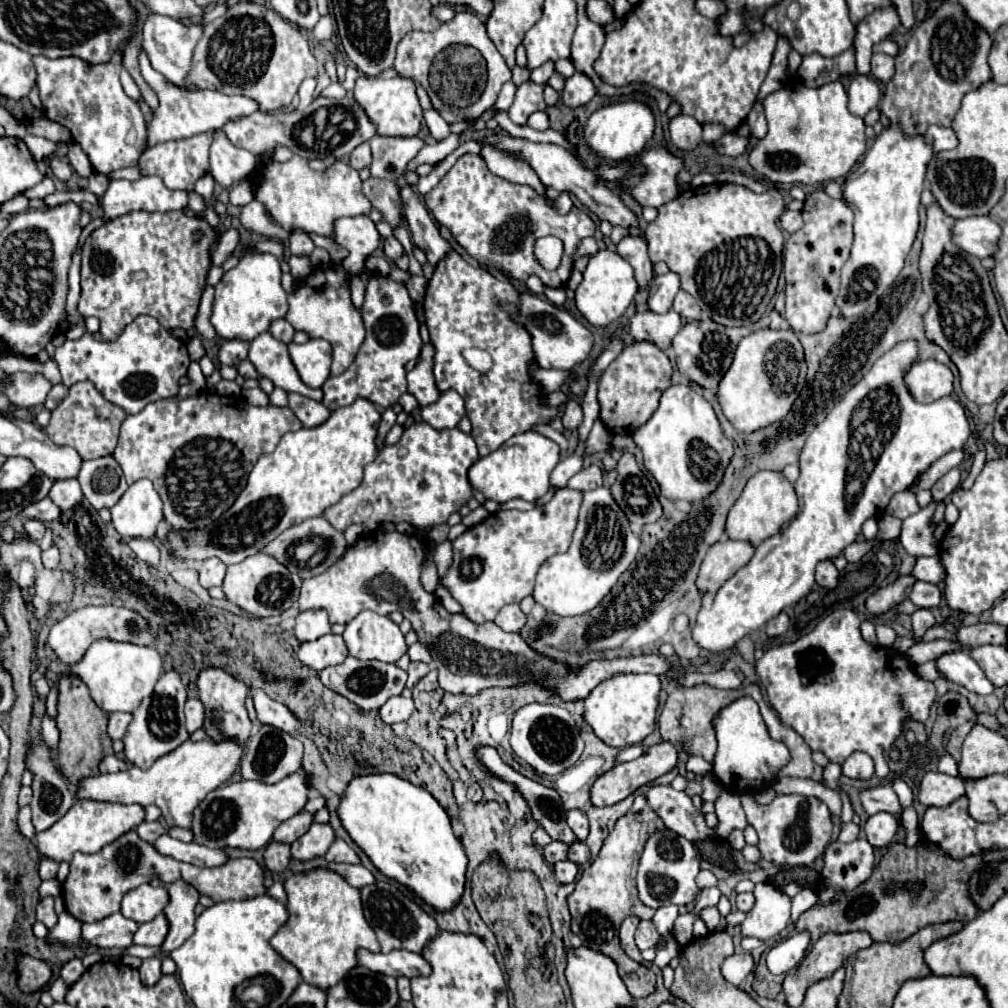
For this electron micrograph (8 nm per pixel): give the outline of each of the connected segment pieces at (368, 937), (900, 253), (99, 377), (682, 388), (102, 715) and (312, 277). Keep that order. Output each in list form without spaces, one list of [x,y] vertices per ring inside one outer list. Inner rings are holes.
[[[314,867],[314,871],[306,873],[294,873],[284,879],[284,889],[288,895],[288,913],[290,919],[278,929],[278,933],[270,939],[270,945],[286,959],[290,961],[302,975],[302,979],[310,985],[316,985],[320,989],[328,989],[334,983],[338,983],[352,967],[358,965],[356,961],[356,949],[364,947],[372,953],[380,951],[378,939],[372,931],[372,927],[364,919],[360,891],[350,887],[336,871],[326,867]]]
[[[892,123],[886,131],[882,131],[870,151],[864,155],[864,161],[850,173],[842,185],[844,203],[854,211],[854,245],[850,251],[850,259],[842,267],[842,285],[840,295],[836,299],[836,307],[842,317],[852,317],[868,309],[874,301],[882,297],[886,287],[894,283],[904,267],[904,259],[914,243],[918,231],[918,209],[920,209],[920,193],[924,189],[926,165],[934,157],[934,149],[924,141],[924,135],[908,137],[900,129],[898,123]]]
[[[140,315],[138,319],[134,319],[122,331],[122,335],[118,339],[108,341],[108,343],[96,341],[90,333],[84,333],[78,341],[66,341],[64,345],[56,347],[54,361],[60,367],[60,373],[62,373],[62,379],[64,379],[66,387],[70,387],[70,385],[74,385],[78,381],[92,381],[98,387],[98,391],[110,403],[122,407],[128,415],[140,413],[152,401],[174,397],[178,393],[180,379],[186,375],[186,369],[190,365],[190,357],[188,357],[186,345],[180,339],[172,337],[154,317],[148,317],[148,315]]]
[[[670,385],[656,413],[632,433],[644,455],[644,467],[654,475],[664,497],[676,501],[702,501],[722,481],[724,469],[734,455],[732,443],[724,437],[710,403],[688,385]]]
[[[62,675],[60,679],[60,685],[58,685],[58,715],[56,715],[56,721],[58,721],[58,729],[60,729],[60,745],[58,745],[58,767],[62,771],[62,775],[72,783],[72,785],[78,785],[84,777],[90,777],[90,775],[98,775],[98,763],[106,757],[106,755],[112,755],[112,739],[108,737],[106,733],[106,725],[108,725],[108,713],[102,711],[94,699],[90,697],[88,693],[88,687],[74,675]]]
[[[316,267],[294,293],[288,295],[288,313],[286,321],[296,331],[306,331],[310,337],[326,339],[334,347],[334,363],[332,375],[340,375],[354,361],[362,341],[364,341],[364,323],[360,311],[354,309],[350,301],[350,285],[346,279],[346,271],[340,267],[334,271],[332,267]]]

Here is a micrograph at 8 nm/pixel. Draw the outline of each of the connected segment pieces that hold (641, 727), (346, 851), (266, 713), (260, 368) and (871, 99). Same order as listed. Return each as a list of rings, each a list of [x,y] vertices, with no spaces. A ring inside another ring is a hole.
[[[616,675],[600,683],[584,699],[584,721],[594,729],[596,737],[610,747],[628,747],[642,743],[656,725],[660,677],[656,675]]]
[[[334,839],[324,859],[332,863],[360,863],[360,857],[342,839]]]
[[[250,689],[252,699],[254,699],[254,709],[258,715],[258,721],[264,725],[272,725],[276,729],[282,729],[290,735],[298,735],[300,729],[300,721],[290,713],[290,709],[286,709],[282,703],[270,699],[264,691],[258,689]]]
[[[262,333],[250,341],[248,359],[254,363],[258,375],[270,379],[276,387],[322,401],[322,391],[306,387],[298,377],[298,371],[290,361],[286,343],[274,339],[270,333]]]
[[[856,75],[850,83],[848,97],[850,97],[850,111],[858,117],[864,117],[870,109],[876,109],[880,103],[880,87],[874,79],[866,75]]]

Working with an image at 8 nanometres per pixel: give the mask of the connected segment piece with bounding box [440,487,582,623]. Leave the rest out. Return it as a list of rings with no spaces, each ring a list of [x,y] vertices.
[[[558,489],[554,497],[532,511],[506,509],[492,513],[484,523],[468,529],[452,541],[452,565],[440,583],[462,605],[474,623],[486,623],[508,603],[520,603],[534,591],[534,575],[540,565],[570,547],[578,519],[582,493]]]

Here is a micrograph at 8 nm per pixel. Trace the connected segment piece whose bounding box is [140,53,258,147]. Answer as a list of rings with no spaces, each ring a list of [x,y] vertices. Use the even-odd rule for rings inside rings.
[[[140,53],[140,71],[146,81],[160,81],[158,85],[152,85],[160,97],[160,107],[154,111],[154,119],[148,123],[150,147],[162,141],[184,139],[184,137],[192,137],[210,129],[220,129],[230,121],[238,121],[258,111],[258,103],[254,103],[254,99],[244,97],[244,95],[222,95],[220,91],[184,91],[184,89],[164,83],[166,79],[158,75],[158,71],[152,69],[146,53]]]

